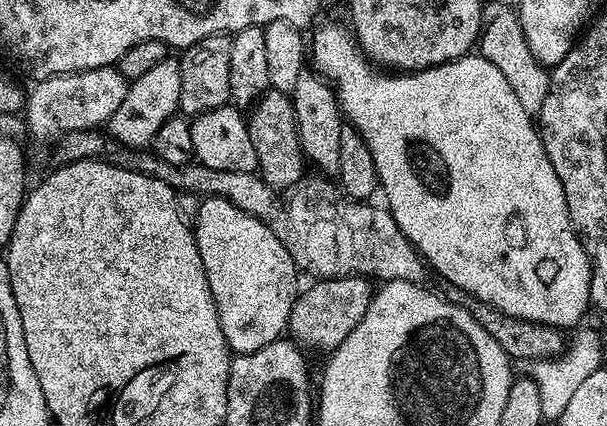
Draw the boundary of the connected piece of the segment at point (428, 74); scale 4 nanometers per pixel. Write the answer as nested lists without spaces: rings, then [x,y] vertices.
[[[330,21],[327,25],[321,25],[313,30],[314,42],[311,40],[308,45],[309,60],[312,65],[314,61],[313,68],[318,76],[329,81],[337,93],[345,120],[353,125],[368,143],[368,151],[372,151],[372,159],[376,163],[381,192],[386,192],[385,204],[394,216],[400,231],[421,254],[422,260],[428,263],[433,272],[435,269],[443,277],[441,280],[445,284],[468,291],[468,295],[488,303],[493,309],[504,311],[504,315],[512,315],[516,319],[524,319],[537,325],[550,325],[563,331],[573,330],[579,324],[577,321],[585,315],[586,309],[591,308],[590,260],[570,222],[568,203],[564,199],[564,187],[560,187],[560,175],[556,175],[556,167],[552,167],[544,151],[542,134],[536,128],[531,114],[526,113],[524,107],[520,107],[520,99],[516,99],[516,91],[512,91],[508,79],[504,79],[504,74],[498,68],[492,67],[492,63],[488,63],[488,59],[481,55],[467,55],[431,69],[415,69],[413,73],[381,73],[370,62],[373,60],[362,52],[357,37],[345,24],[342,26]]]

